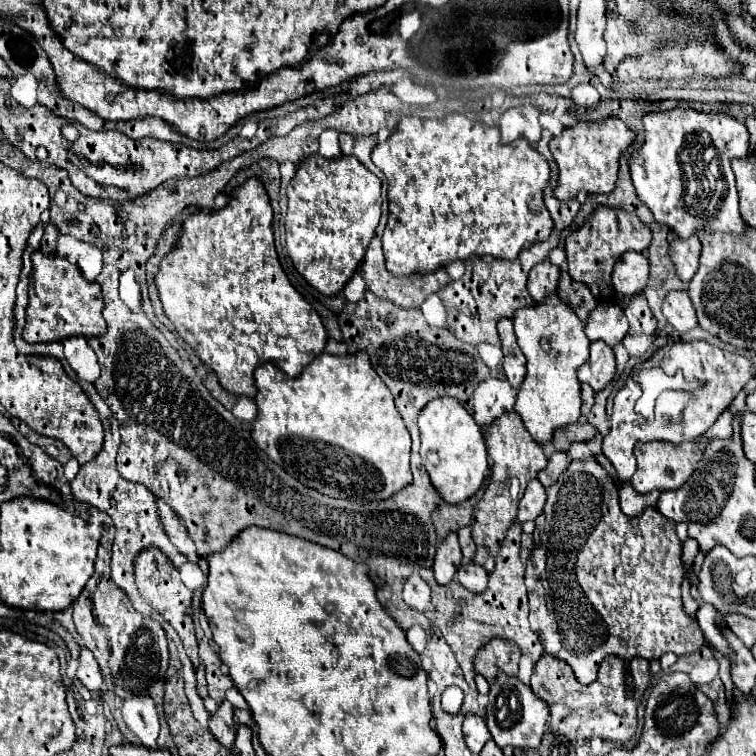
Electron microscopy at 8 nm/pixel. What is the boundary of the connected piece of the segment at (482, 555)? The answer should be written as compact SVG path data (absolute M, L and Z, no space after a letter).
M477 547L475 563L479 563L481 567L485 567L489 573L491 573L491 571L493 571L493 567L495 567L495 561L493 561L493 557L489 555L489 551L487 551L485 547Z

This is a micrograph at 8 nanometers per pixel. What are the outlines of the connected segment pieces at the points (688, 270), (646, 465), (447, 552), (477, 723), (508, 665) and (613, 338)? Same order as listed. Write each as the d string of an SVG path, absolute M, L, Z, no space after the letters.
M691 237L687 241L681 241L681 239L671 241L669 257L671 257L673 265L675 265L677 277L683 283L689 283L693 279L693 275L697 273L699 255L701 255L701 241L697 237Z
M649 441L649 443L637 443L635 457L637 457L637 473L631 477L631 485L637 493L651 493L653 489L669 491L679 489L685 485L685 481L693 475L697 463L701 461L701 449L695 441L685 441L681 445L665 443L665 441Z
M449 533L437 547L437 555L435 555L435 563L433 563L433 571L435 571L435 581L439 585L449 585L455 575L457 569L461 567L461 547L457 541L457 533Z
M465 715L465 721L463 721L463 735L465 735L465 743L467 747L471 749L471 753L479 753L483 749L483 745L491 739L491 733L485 725L485 719L479 717L479 715Z
M493 639L479 651L479 655L475 659L475 671L481 673L487 681L495 681L497 669L501 669L503 673L509 673L509 675L517 675L519 657L521 657L521 653L513 641Z
M599 303L591 313L585 325L585 335L589 341L605 341L615 347L627 335L629 323L623 309L615 303Z

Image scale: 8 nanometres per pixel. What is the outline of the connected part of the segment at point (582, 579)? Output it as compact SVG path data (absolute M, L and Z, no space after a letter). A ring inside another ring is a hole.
M583 457L577 461L571 461L569 469L565 473L561 473L561 477L557 479L555 485L551 485L547 489L547 503L543 513L535 519L535 551L531 555L531 559L527 561L527 569L525 569L525 585L529 591L529 623L531 629L539 635L545 653L555 655L559 659L563 659L565 663L569 663L575 671L577 681L581 681L583 685L589 685L595 681L597 677L597 669L601 665L601 661L609 655L619 655L625 659L631 657L643 657L643 659L659 659L663 653L673 651L677 657L687 655L697 651L703 645L703 633L697 625L695 617L689 617L683 609L683 601L681 601L681 581L683 581L683 567L681 567L681 541L675 535L675 521L669 521L669 517L665 517L663 513L657 513L657 507L647 507L643 511L643 515L639 517L625 517L619 509L619 497L617 497L617 487L613 483L613 479L607 475L607 471L595 461L595 457ZM561 539L585 539L583 545L567 545Z

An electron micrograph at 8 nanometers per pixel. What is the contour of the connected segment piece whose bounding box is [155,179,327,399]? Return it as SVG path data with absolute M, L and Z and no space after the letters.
M249 179L233 193L225 209L209 215L197 213L183 223L177 247L163 257L161 271L155 277L165 315L171 319L181 339L191 345L197 357L215 371L219 383L235 397L255 397L253 371L257 365L273 361L289 377L299 377L301 371L321 355L327 343L321 317L295 291L277 261L271 221L273 211L263 183Z

